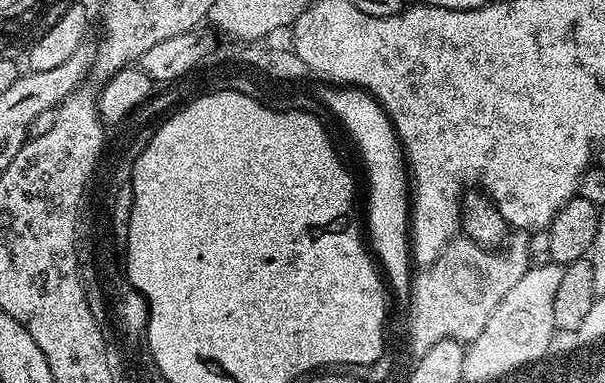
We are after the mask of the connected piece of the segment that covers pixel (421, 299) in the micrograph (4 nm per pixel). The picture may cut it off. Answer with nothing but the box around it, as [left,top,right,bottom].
[407,232,531,355]

